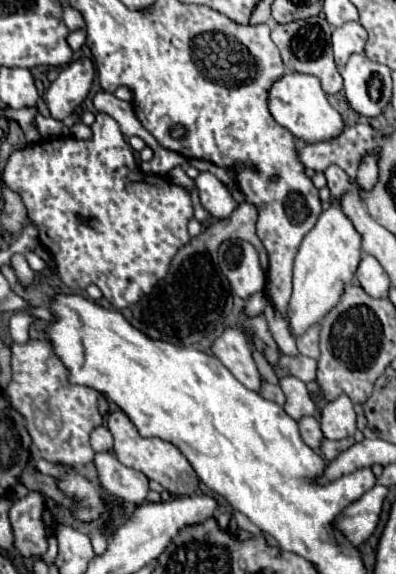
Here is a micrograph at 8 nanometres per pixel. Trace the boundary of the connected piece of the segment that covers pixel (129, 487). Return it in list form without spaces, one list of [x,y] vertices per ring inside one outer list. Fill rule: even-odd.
[[[95,453],[93,463],[97,469],[99,483],[105,491],[133,505],[141,505],[145,501],[149,487],[141,471],[125,467],[109,453]]]

